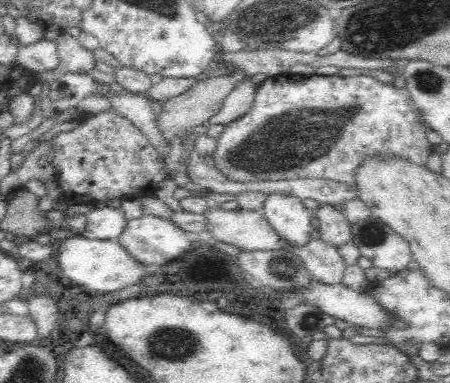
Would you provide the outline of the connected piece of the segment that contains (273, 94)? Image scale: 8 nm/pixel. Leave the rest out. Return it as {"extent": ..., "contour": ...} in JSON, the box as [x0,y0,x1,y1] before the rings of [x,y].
{"extent":[211,73,434,189],"contour":[[[286,73],[281,76],[274,76],[265,80],[256,90],[252,107],[240,119],[229,123],[220,134],[217,147],[211,155],[213,164],[222,174],[236,182],[248,182],[257,180],[271,180],[279,183],[280,181],[298,181],[298,179],[323,179],[323,181],[334,181],[344,183],[350,188],[356,189],[356,173],[358,169],[370,160],[383,159],[383,161],[396,161],[402,159],[419,167],[426,167],[429,157],[433,154],[434,146],[426,139],[426,123],[422,119],[420,112],[416,109],[412,101],[410,92],[406,87],[398,84],[386,84],[379,82],[374,77],[368,75],[302,75]]]}

